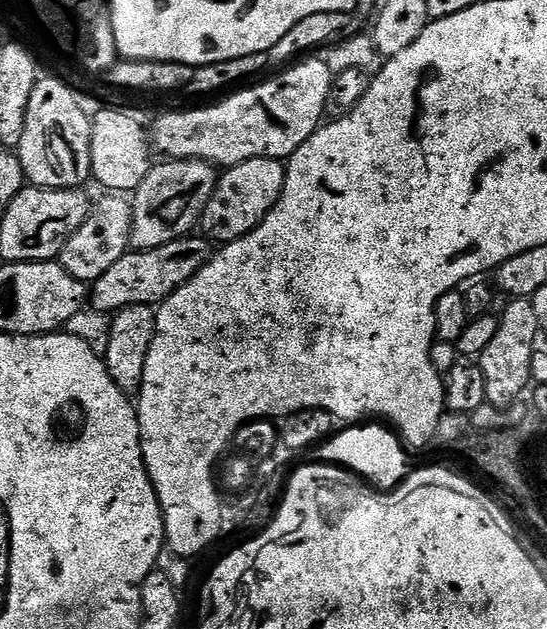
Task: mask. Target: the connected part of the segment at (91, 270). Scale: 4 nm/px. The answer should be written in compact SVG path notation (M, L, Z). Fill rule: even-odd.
M105 193L102 196L98 203L96 200L92 204L87 221L83 221L79 229L75 229L59 256L61 267L67 269L71 277L86 285L92 285L103 273L107 273L107 269L111 269L111 265L115 265L115 261L119 261L119 257L123 257L131 247L129 238L133 228L132 202L121 193Z

